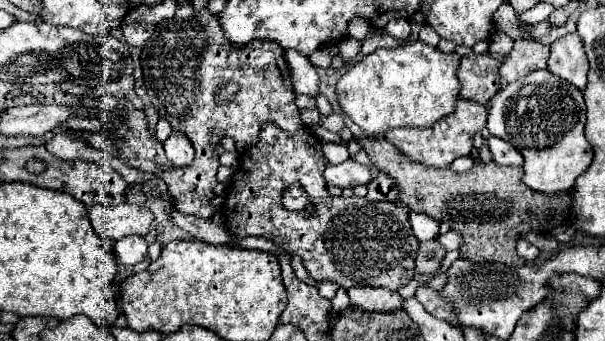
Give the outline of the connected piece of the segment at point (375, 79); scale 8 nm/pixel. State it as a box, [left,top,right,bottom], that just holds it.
[336,40,460,136]

